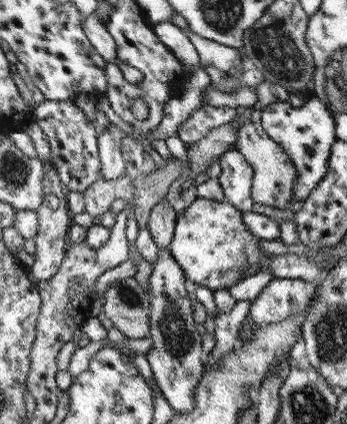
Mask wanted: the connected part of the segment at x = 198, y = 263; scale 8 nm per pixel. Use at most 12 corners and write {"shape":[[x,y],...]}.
{"shape":[[227,201],[180,211],[169,247],[191,284],[228,290],[267,257]]}

